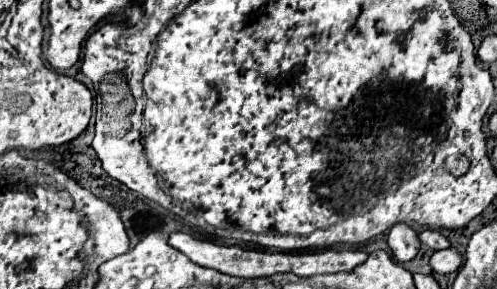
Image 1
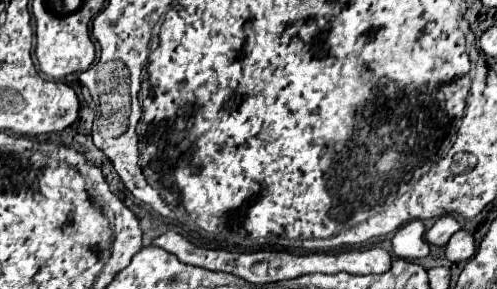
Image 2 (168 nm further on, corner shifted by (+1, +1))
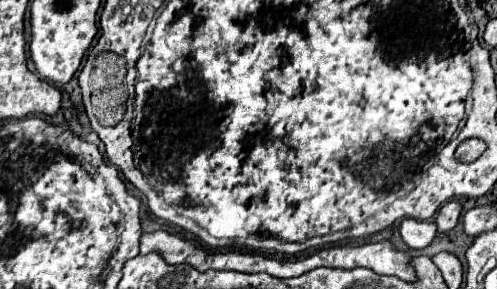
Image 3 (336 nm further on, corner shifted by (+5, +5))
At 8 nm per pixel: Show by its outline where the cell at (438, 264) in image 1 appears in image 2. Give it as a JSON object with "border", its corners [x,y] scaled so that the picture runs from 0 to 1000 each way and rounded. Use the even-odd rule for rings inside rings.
{"border":[[[915,803],[911,824],[895,844],[895,893],[907,913],[940,907],[956,879],[956,837],[944,803]]]}

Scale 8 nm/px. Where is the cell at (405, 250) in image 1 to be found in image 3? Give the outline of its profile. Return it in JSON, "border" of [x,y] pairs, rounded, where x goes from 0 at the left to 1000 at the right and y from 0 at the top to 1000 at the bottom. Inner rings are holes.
{"border":[[[815,754],[807,768],[807,824],[815,830],[815,844],[831,865],[847,865],[855,851],[863,851],[879,810],[879,775],[875,768],[843,768],[831,754]]]}

